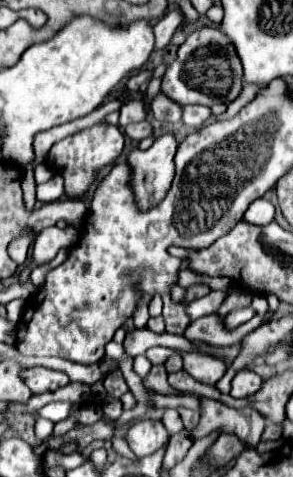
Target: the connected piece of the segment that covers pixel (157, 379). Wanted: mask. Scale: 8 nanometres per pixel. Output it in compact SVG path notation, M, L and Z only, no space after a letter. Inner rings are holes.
M153 365L149 375L143 379L143 383L149 383L149 387L155 391L155 393L161 393L161 395L173 395L177 393L173 387L169 387L167 383L167 373L163 373L165 367L163 365Z

